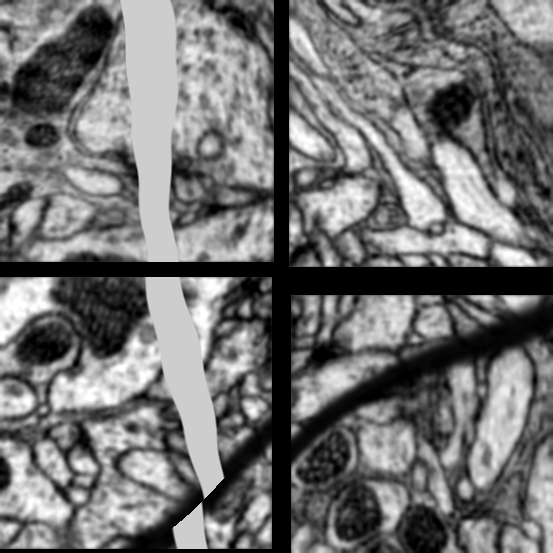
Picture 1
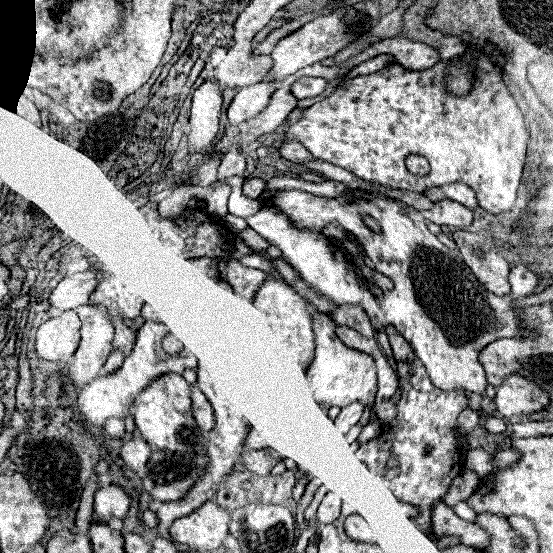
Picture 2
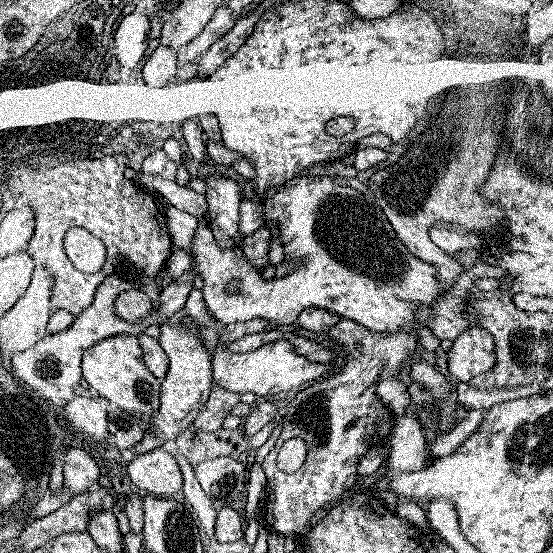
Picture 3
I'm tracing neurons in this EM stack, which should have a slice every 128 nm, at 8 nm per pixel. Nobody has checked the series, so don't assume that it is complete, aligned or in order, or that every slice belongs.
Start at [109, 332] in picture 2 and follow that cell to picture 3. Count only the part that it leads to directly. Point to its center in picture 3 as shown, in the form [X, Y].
[26, 322]

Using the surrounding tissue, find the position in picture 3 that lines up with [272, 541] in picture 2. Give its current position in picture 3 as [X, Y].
[228, 484]

